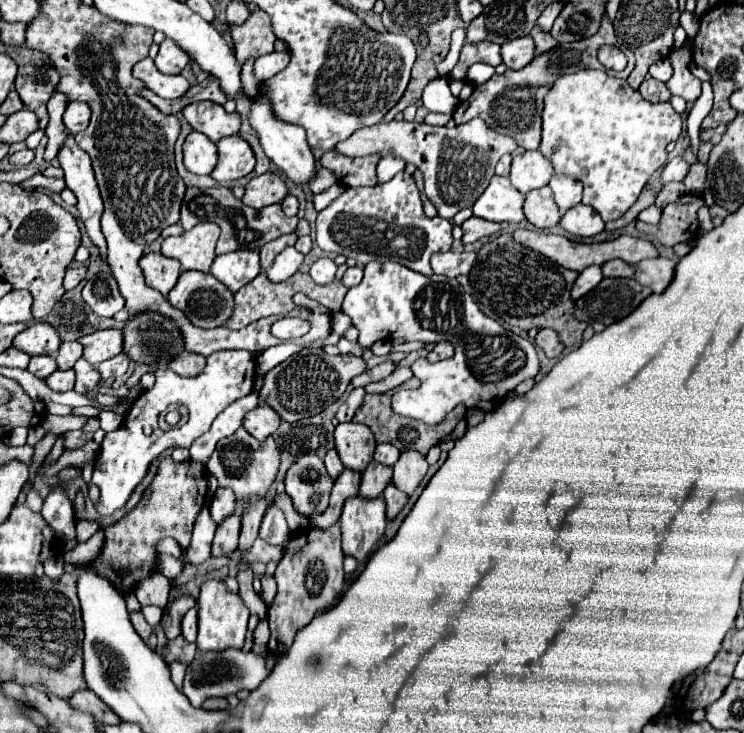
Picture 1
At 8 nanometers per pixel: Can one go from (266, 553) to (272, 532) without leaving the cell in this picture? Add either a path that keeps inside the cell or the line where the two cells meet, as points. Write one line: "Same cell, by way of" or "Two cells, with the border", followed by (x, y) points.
Two cells, with the border (259, 538), (262, 538), (266, 543), (269, 543), (270, 545), (279, 545), (284, 544), (286, 542), (286, 539), (290, 537)

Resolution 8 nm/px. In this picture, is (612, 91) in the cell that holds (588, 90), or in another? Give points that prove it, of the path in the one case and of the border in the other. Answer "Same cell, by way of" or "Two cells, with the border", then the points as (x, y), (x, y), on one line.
Same cell, by way of (600, 95)

